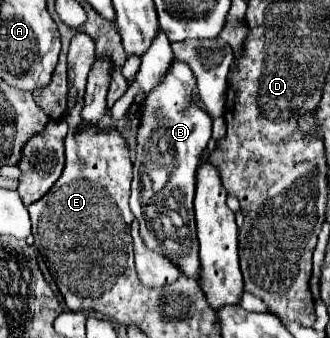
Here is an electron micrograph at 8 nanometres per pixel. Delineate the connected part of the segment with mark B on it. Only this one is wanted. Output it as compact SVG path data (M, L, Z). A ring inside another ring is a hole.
M175 61L173 67L169 69L169 75L163 79L163 83L151 95L145 97L141 127L137 131L137 157L133 163L133 185L131 185L129 207L141 225L139 233L141 233L143 245L163 255L165 259L169 259L173 265L181 269L183 275L189 275L191 279L199 281L201 263L199 263L199 243L197 243L195 217L193 217L193 193L195 193L195 171L197 171L201 153L205 151L207 141L211 137L213 119L209 117L209 113L205 113L203 109L191 103L193 85L197 85L193 71L185 67L185 63Z

